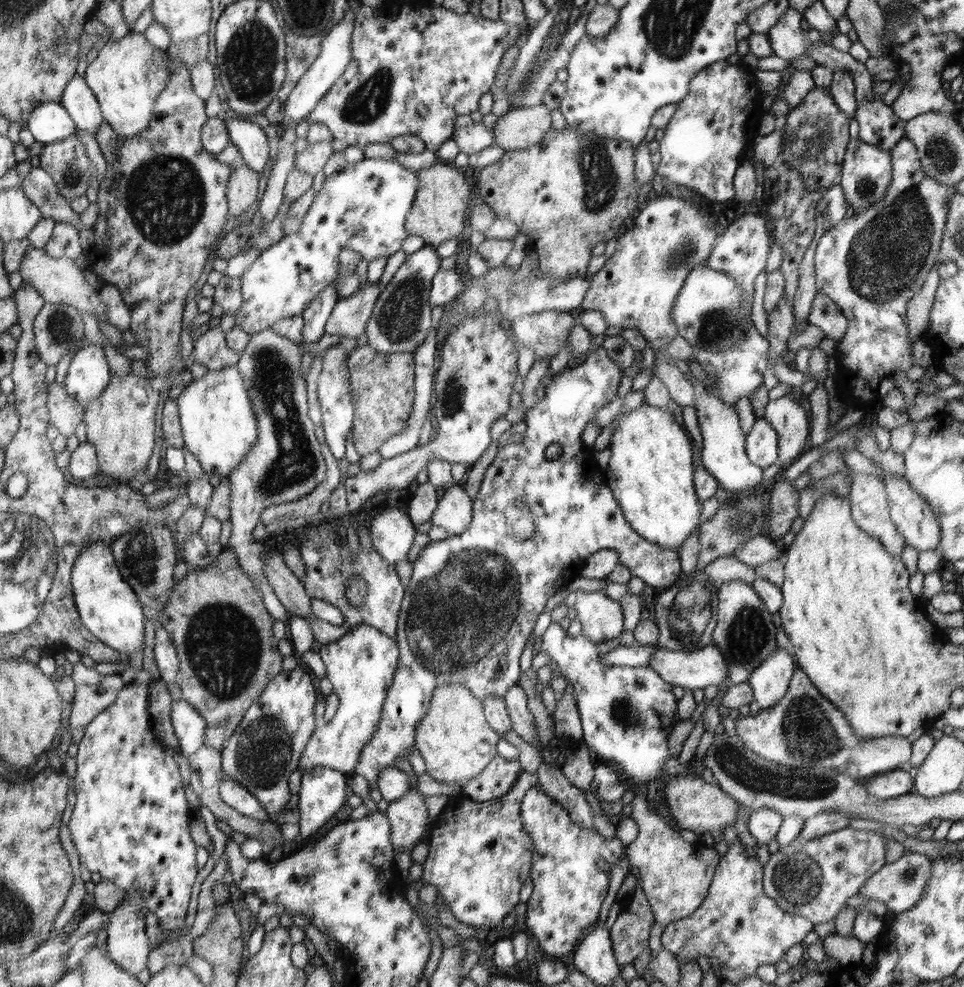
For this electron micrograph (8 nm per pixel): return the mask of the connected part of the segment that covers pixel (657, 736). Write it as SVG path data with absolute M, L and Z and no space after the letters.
M550 623L549 627L546 629L544 634L542 634L542 646L540 652L545 652L552 658L552 661L559 664L561 668L561 676L563 676L568 684L572 686L573 693L575 696L575 704L574 707L577 707L578 713L580 714L580 719L582 720L582 729L584 730L584 736L582 739L582 743L586 744L589 748L591 748L598 757L602 761L606 761L607 763L612 764L612 766L616 766L619 772L624 776L625 780L632 780L632 782L636 784L648 784L651 781L656 779L662 779L665 777L665 763L666 761L672 759L669 747L668 740L669 735L672 730L675 728L676 724L678 724L680 720L680 716L678 716L678 708L676 696L672 693L672 685L664 682L663 678L658 676L658 673L650 666L640 666L638 668L632 668L631 666L612 666L604 664L601 661L599 654L599 645L591 640L588 640L585 636L577 636L576 638L570 638L567 635L567 632L560 627L560 623Z

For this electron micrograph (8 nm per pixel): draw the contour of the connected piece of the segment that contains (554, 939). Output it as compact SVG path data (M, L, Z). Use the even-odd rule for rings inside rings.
M539 785L530 788L524 796L520 816L532 841L533 893L526 902L526 928L536 936L543 954L569 961L575 946L597 924L600 906L608 894L610 871L598 868L598 861L604 860L613 868L626 847L617 835L606 838L595 828L587 829L575 823L569 812L542 792Z

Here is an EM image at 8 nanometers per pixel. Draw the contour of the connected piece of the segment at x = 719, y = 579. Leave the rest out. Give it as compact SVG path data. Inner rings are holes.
M734 555L713 560L705 566L704 572L709 576L709 584L713 587L736 580L751 584L757 577L754 567L744 564Z

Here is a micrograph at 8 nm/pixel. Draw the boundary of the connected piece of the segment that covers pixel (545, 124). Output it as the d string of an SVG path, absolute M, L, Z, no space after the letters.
M544 103L510 108L494 125L494 140L506 152L525 151L543 140L552 123L551 110Z

